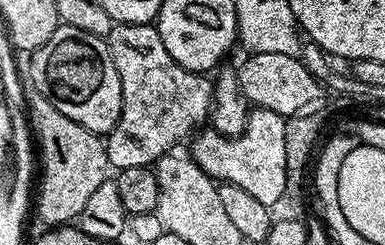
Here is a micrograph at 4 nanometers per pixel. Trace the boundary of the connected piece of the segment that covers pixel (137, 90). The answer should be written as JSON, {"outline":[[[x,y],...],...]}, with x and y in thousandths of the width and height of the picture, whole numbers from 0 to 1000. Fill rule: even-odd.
{"outline":[[[299,94],[273,163],[294,224],[294,273],[304,273],[314,322],[319,408],[309,498],[273,559],[281,678],[299,698],[400,678],[405,657],[465,600],[455,592],[483,580],[525,494],[530,506],[545,482],[551,335],[530,302],[496,298],[470,273],[470,257],[439,224],[429,176],[418,176],[418,143],[400,98]]]}

